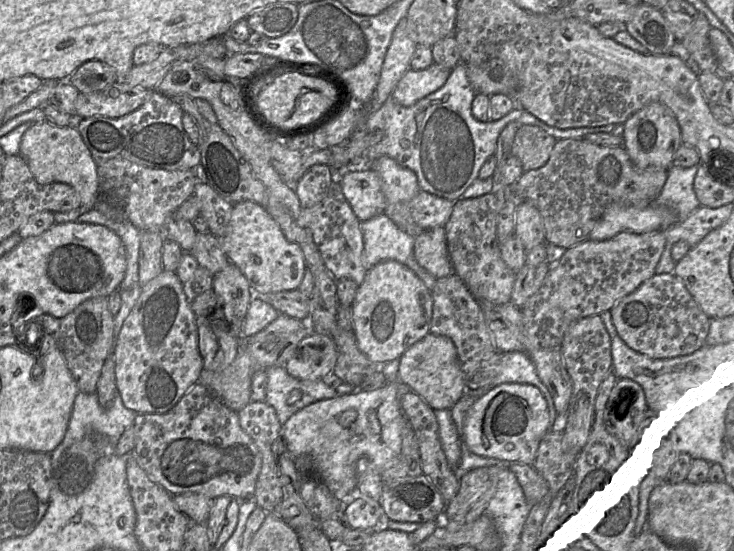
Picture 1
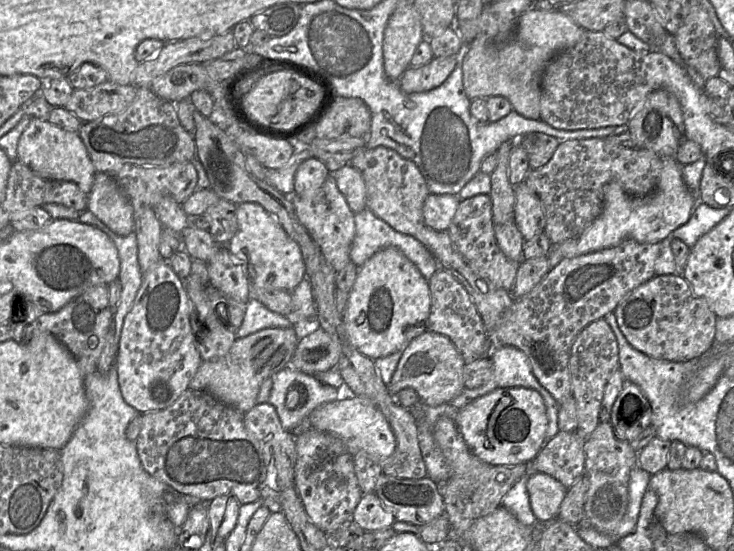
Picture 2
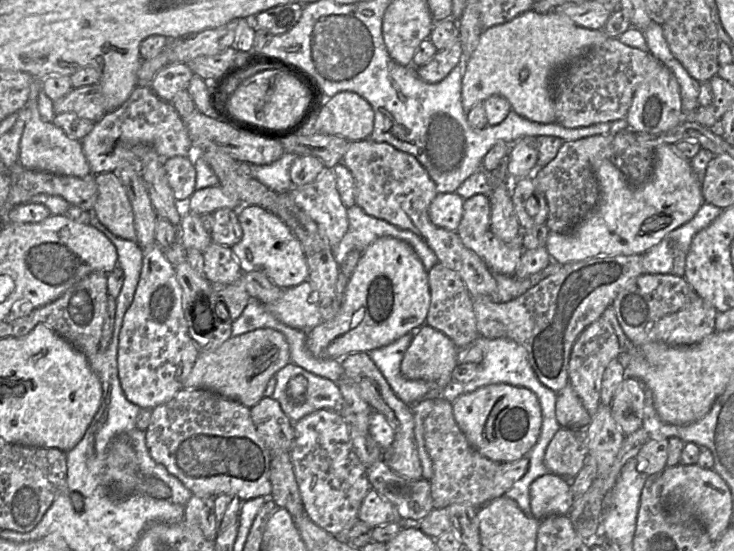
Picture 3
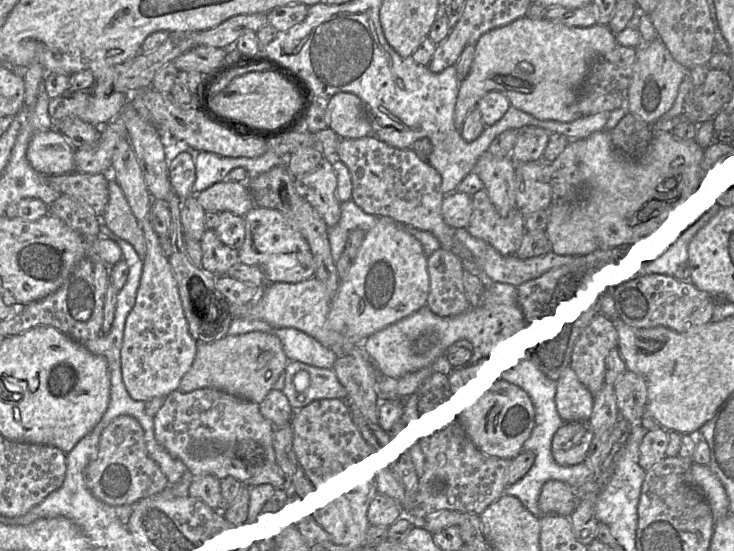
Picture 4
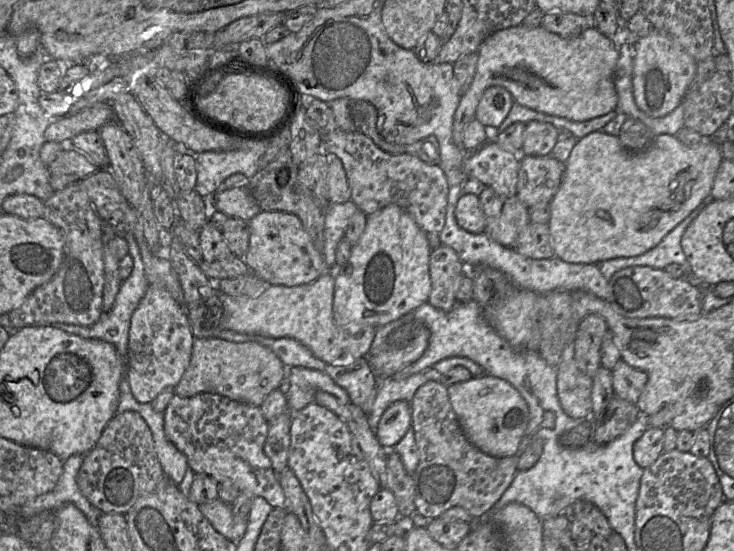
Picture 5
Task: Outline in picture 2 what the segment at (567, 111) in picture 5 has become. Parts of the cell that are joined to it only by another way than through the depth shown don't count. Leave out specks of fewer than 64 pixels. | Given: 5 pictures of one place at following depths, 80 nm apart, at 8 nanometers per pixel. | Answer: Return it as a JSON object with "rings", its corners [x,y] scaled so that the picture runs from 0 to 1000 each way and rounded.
{"rings":[[[725,13],[706,31],[699,69],[685,83],[673,82],[666,67],[653,60],[638,83],[629,111],[635,174],[640,181],[685,174],[710,211],[734,218],[740,129],[759,96],[781,85],[794,58],[793,49],[762,18],[740,20]]]}

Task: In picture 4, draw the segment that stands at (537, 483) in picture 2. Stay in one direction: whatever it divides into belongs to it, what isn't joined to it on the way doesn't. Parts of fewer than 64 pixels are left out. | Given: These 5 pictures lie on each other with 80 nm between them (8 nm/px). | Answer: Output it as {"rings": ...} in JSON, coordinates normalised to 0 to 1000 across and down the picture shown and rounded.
{"rings":[[[748,871],[737,887],[733,918],[740,935],[764,935],[775,940],[786,911],[787,898],[774,878]]]}

